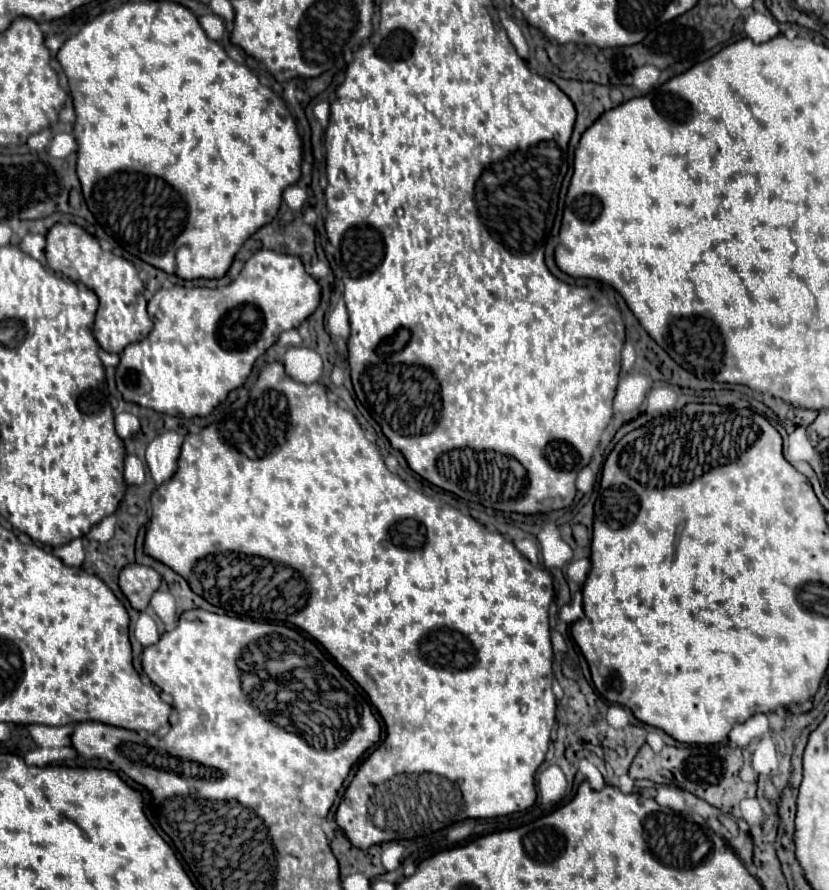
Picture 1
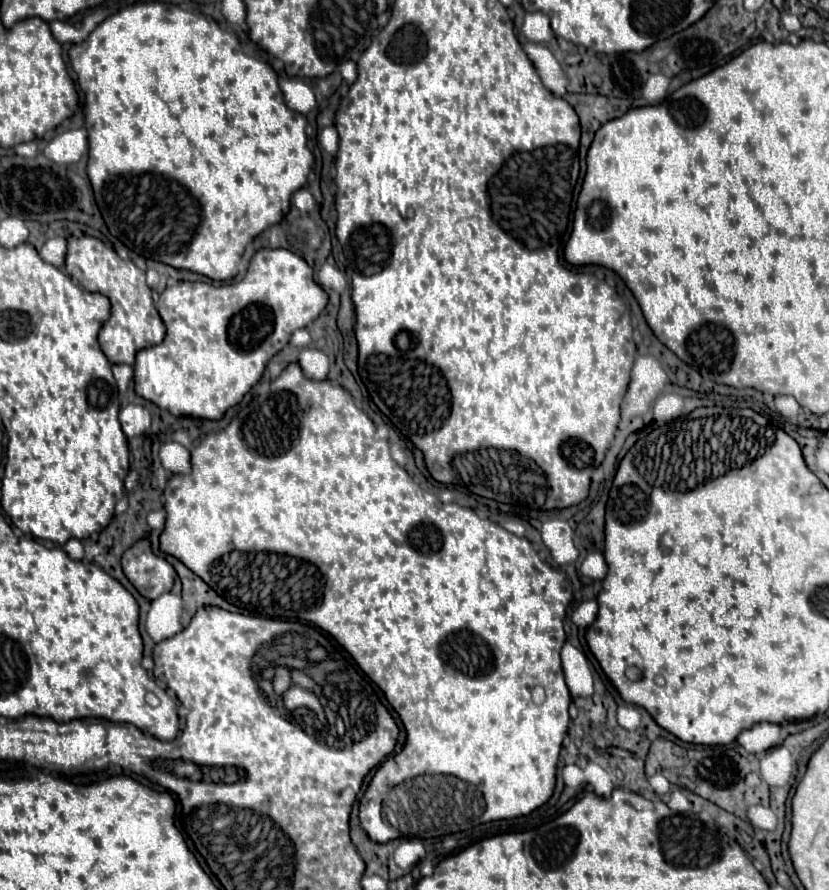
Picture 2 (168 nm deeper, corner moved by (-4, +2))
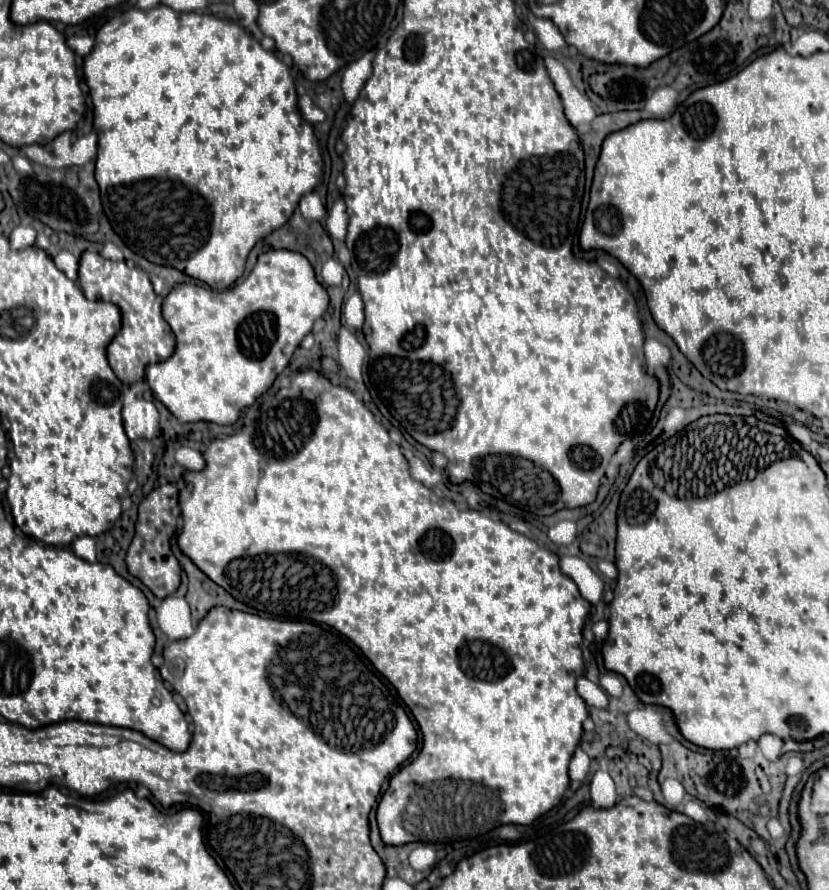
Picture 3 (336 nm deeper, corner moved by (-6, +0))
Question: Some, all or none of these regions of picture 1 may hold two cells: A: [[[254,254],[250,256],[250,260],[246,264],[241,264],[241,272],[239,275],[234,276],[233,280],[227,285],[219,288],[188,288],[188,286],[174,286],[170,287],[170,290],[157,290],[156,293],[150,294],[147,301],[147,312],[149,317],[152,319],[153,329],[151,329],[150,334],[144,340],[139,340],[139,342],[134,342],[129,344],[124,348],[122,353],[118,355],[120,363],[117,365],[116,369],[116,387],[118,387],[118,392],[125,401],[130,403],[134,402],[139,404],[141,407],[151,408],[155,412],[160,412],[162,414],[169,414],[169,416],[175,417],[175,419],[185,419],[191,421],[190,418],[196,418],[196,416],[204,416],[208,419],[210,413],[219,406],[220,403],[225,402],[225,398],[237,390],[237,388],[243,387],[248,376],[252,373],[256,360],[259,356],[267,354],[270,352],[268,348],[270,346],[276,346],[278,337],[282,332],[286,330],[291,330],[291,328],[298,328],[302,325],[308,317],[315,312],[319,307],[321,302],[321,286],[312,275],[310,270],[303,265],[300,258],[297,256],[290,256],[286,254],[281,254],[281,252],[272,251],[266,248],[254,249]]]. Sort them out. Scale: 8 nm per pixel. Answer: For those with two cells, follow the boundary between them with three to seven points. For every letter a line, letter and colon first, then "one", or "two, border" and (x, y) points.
A: one

